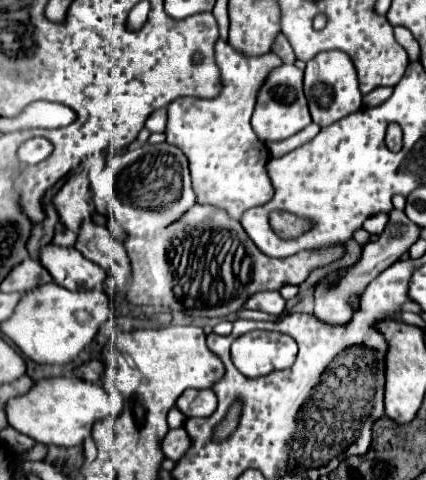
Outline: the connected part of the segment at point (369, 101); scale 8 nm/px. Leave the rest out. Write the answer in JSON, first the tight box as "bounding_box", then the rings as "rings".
{"bounding_box":[364,88,392,106],"rings":[[[376,88],[374,92],[364,96],[364,106],[378,106],[378,104],[382,104],[384,100],[390,98],[390,92],[392,92],[392,88]]]}

